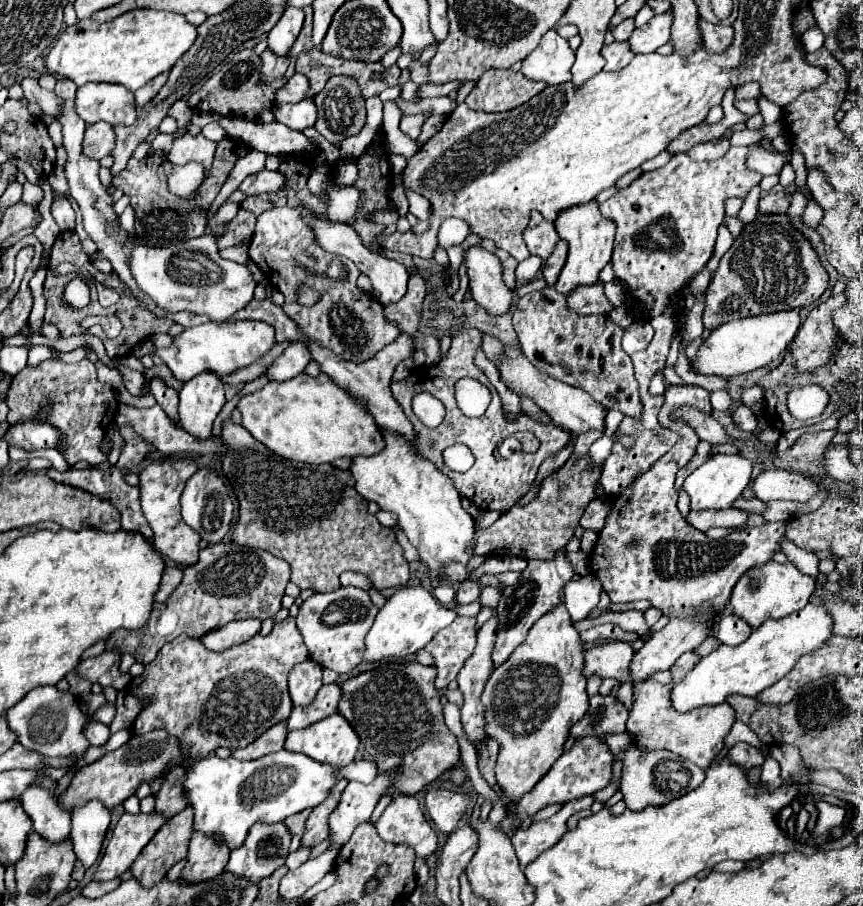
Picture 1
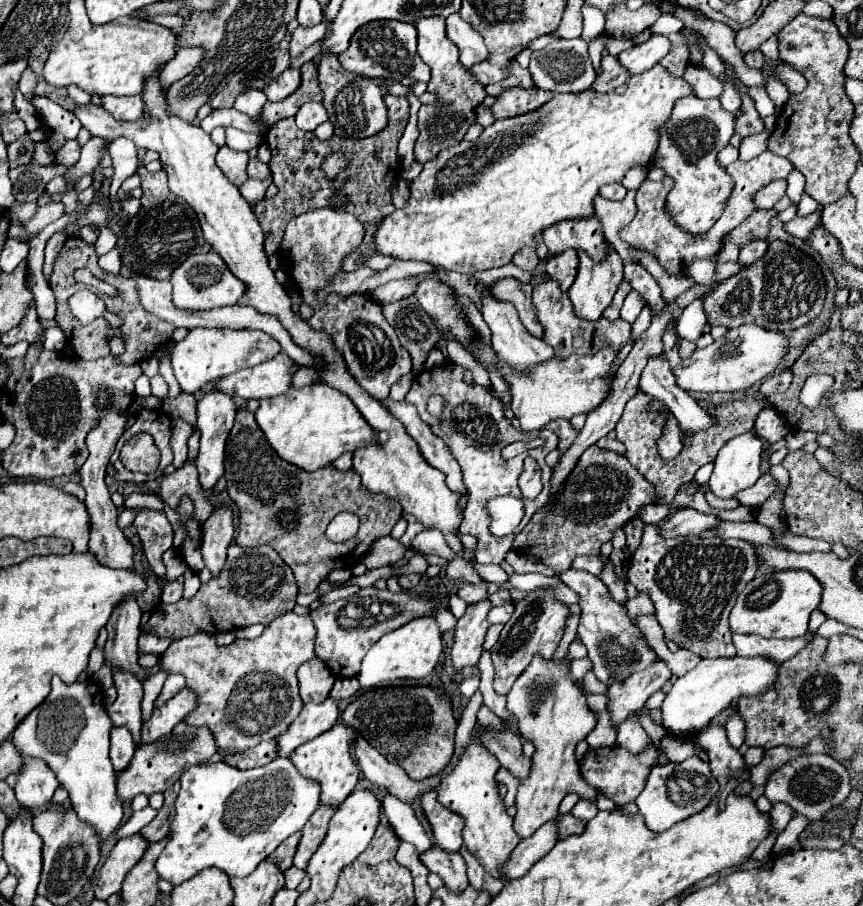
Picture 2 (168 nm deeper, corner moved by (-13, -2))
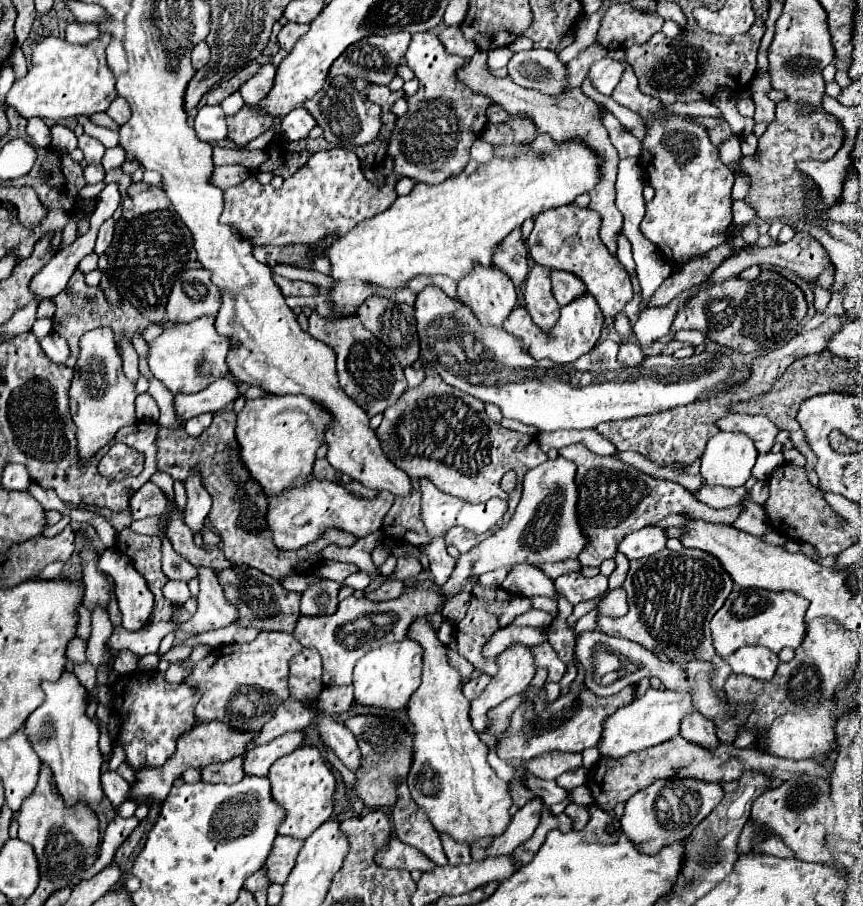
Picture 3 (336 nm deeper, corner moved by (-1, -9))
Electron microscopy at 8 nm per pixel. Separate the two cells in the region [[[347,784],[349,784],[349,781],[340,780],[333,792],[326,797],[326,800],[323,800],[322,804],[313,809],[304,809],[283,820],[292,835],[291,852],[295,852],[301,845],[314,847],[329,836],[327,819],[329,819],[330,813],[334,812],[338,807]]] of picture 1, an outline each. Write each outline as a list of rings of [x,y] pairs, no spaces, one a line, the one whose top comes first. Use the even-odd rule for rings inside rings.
[[[345,779],[340,780],[330,796],[327,796],[322,804],[312,809],[310,817],[307,817],[306,820],[301,845],[305,847],[314,847],[329,836],[327,819],[329,819],[330,813],[334,812],[336,807],[338,807],[338,803],[347,784],[349,784],[349,781]]]
[[[307,808],[283,820],[292,835],[292,841],[290,844],[291,852],[295,852],[297,848],[301,846],[302,835],[306,826],[306,820],[307,817],[310,817],[311,812],[312,809]]]

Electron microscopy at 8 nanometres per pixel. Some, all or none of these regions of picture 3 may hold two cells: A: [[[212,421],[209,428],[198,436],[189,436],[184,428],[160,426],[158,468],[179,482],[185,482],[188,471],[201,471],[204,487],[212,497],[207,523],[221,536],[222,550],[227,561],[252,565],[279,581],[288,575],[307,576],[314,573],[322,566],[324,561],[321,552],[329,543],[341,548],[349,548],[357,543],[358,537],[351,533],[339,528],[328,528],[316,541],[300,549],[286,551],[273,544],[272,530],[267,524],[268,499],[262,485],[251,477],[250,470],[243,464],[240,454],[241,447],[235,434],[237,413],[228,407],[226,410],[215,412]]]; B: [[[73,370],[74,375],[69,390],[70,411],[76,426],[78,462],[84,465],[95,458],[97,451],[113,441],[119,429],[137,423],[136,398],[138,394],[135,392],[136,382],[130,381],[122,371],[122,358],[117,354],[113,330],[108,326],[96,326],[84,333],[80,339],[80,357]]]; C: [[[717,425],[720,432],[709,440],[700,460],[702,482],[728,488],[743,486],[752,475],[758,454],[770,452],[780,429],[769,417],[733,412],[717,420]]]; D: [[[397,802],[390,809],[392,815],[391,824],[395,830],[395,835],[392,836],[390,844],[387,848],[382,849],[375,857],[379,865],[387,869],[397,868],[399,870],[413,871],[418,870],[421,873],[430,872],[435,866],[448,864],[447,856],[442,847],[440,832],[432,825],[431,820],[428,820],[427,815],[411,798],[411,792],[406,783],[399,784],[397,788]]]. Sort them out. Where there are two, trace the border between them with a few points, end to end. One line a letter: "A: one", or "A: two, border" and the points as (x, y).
A: one
B: one
C: two, border (720, 431), (742, 432), (754, 444), (758, 453)
D: two, border (395, 836), (407, 844), (415, 846), (435, 865)

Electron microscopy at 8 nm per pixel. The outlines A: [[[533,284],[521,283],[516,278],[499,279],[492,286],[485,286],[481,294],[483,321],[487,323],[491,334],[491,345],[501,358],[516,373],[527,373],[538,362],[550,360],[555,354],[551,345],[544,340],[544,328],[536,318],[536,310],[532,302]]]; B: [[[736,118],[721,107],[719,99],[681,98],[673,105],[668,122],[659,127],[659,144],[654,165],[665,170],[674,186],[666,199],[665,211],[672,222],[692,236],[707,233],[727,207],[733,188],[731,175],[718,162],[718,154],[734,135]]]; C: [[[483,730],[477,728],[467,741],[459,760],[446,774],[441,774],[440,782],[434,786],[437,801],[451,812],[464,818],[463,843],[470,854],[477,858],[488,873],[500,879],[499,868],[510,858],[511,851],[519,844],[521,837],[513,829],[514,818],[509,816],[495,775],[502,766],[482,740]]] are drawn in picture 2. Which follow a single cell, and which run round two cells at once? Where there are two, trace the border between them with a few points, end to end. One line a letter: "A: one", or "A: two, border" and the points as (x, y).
A: two, border (491, 286), (494, 295), (514, 306), (522, 325), (534, 337), (543, 339)
B: one
C: one

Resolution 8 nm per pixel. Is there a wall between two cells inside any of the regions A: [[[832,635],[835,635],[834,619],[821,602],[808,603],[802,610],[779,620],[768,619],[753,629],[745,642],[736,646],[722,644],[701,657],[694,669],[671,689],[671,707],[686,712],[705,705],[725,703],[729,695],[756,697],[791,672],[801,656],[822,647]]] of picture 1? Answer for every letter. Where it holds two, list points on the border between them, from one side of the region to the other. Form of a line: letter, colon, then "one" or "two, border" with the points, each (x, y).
A: one

